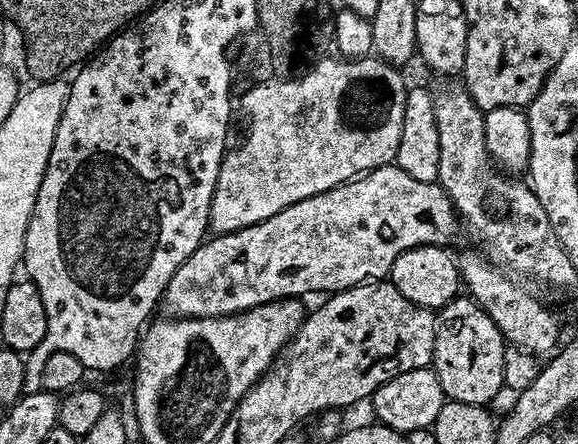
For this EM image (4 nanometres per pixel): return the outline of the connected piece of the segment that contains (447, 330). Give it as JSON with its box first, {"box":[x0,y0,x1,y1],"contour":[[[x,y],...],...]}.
{"box":[431,296,507,407],"contour":[[[469,296],[452,298],[445,306],[440,307],[437,314],[437,335],[435,336],[435,352],[431,369],[437,374],[439,384],[443,388],[446,399],[450,402],[475,404],[488,407],[489,401],[505,386],[505,351],[507,341],[500,328]]]}

